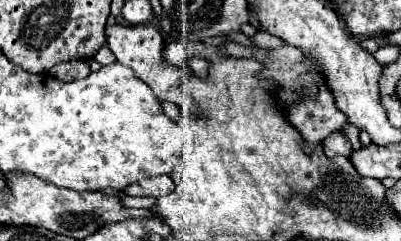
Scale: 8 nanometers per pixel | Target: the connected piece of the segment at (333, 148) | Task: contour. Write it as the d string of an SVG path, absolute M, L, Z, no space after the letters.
M341 132L341 134L331 134L331 138L327 138L327 140L323 142L323 150L325 150L327 158L333 158L335 154L349 156L349 154L351 154L351 142L349 142L349 138L345 136L345 132Z

